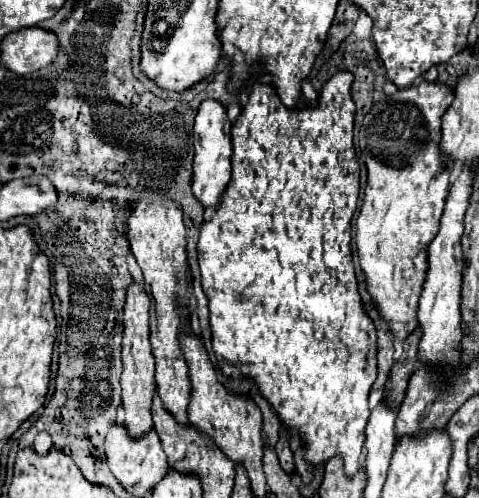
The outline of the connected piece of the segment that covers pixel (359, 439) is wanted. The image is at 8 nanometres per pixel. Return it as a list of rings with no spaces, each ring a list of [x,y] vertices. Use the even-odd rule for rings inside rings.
[[[338,71],[334,77],[330,77],[324,85],[322,91],[318,93],[316,105],[298,105],[294,109],[286,109],[282,105],[282,99],[278,97],[274,85],[268,83],[254,83],[250,89],[248,103],[242,107],[240,117],[230,123],[226,115],[226,107],[216,101],[216,99],[204,99],[198,107],[196,113],[196,123],[194,123],[194,179],[192,179],[192,191],[200,199],[204,207],[216,207],[218,199],[220,205],[214,209],[214,215],[208,221],[202,221],[200,225],[200,239],[198,239],[198,265],[202,273],[202,289],[208,297],[208,307],[210,307],[210,329],[212,329],[212,349],[216,353],[216,359],[228,377],[250,377],[258,383],[260,393],[270,401],[274,411],[278,413],[280,421],[284,425],[290,425],[302,433],[302,439],[308,447],[306,451],[306,461],[318,465],[334,455],[344,457],[344,469],[348,475],[354,475],[360,469],[360,455],[364,447],[364,427],[370,417],[370,407],[368,407],[368,393],[372,383],[376,381],[376,327],[372,319],[368,317],[364,309],[364,301],[358,291],[358,279],[354,271],[354,261],[352,261],[352,249],[350,249],[350,221],[356,211],[356,201],[358,201],[358,161],[356,161],[356,151],[352,145],[352,127],[354,127],[354,111],[356,105],[352,101],[352,81],[354,75],[348,71]]]

